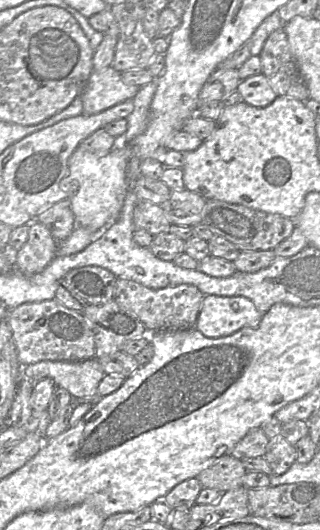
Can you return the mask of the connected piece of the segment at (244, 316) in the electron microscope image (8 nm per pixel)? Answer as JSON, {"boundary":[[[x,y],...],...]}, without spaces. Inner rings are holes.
{"boundary":[[[205,295],[194,328],[206,337],[219,338],[245,327],[256,327],[262,316],[254,303],[246,297]]]}

